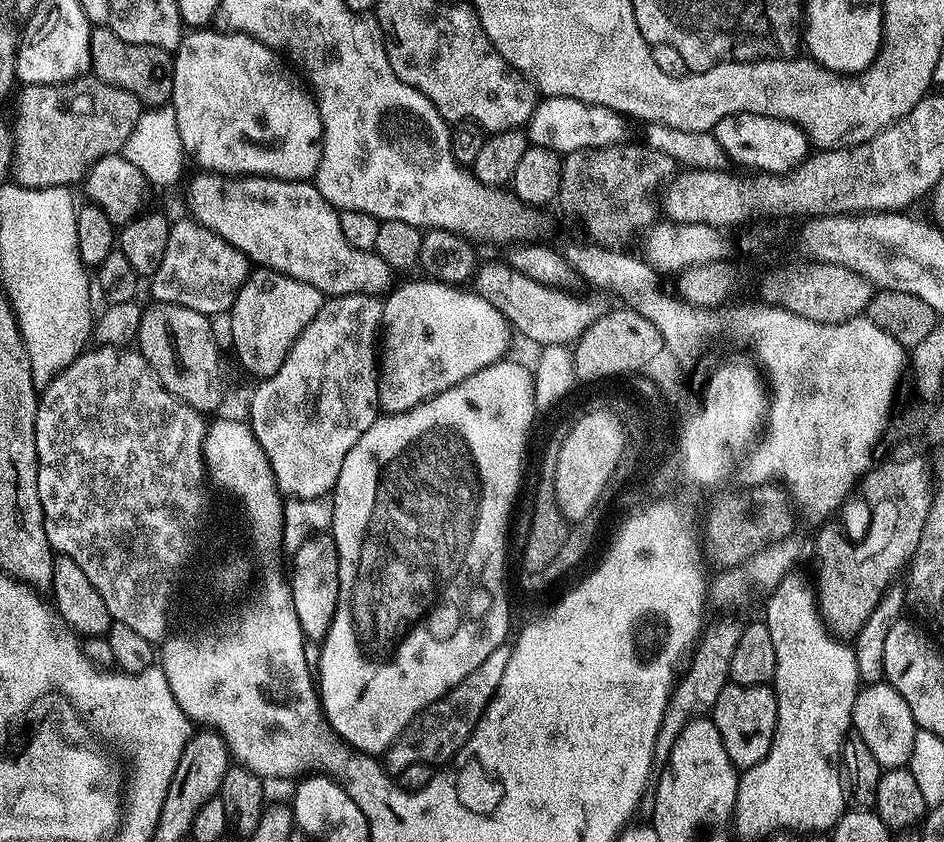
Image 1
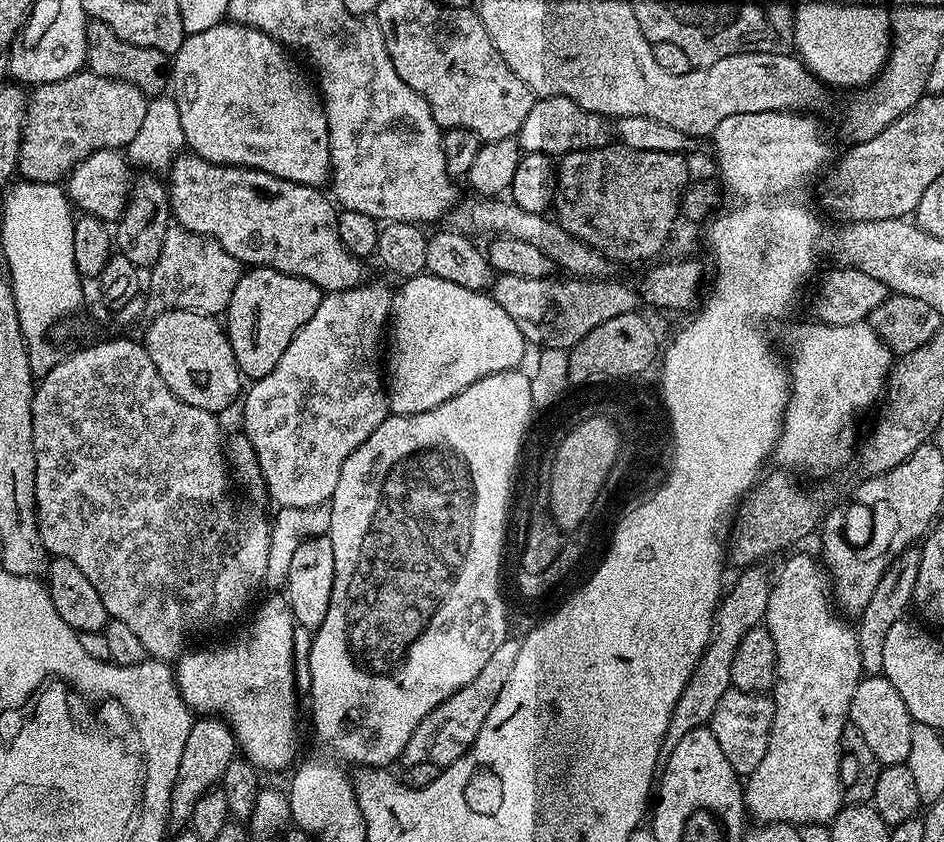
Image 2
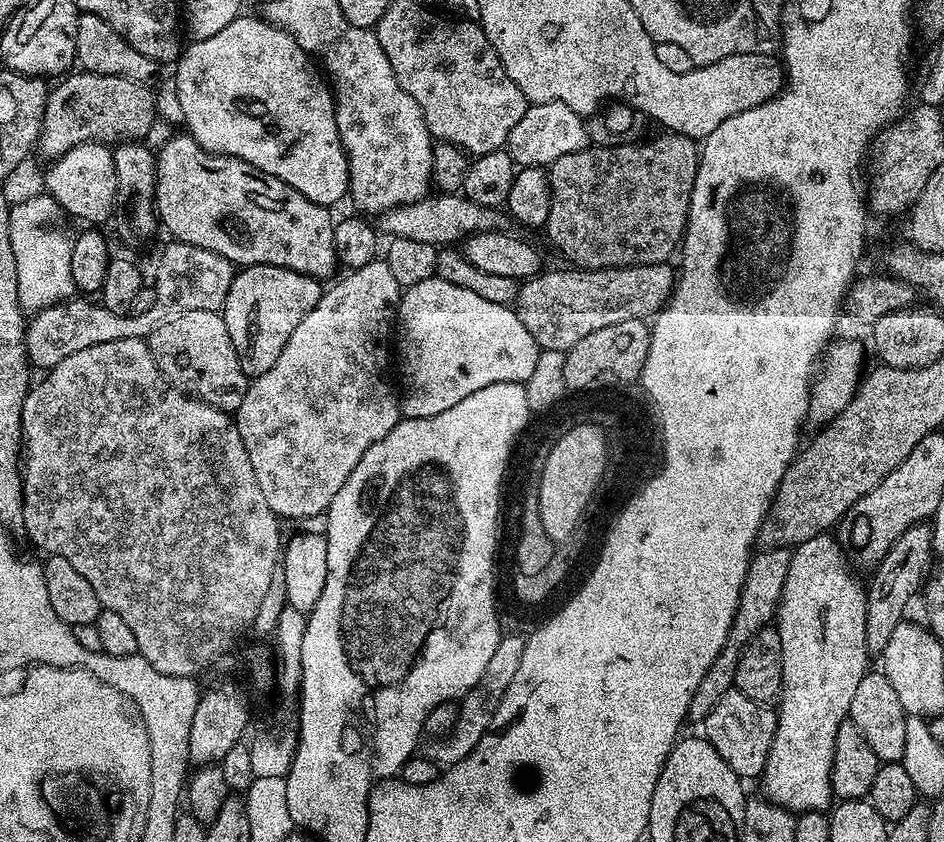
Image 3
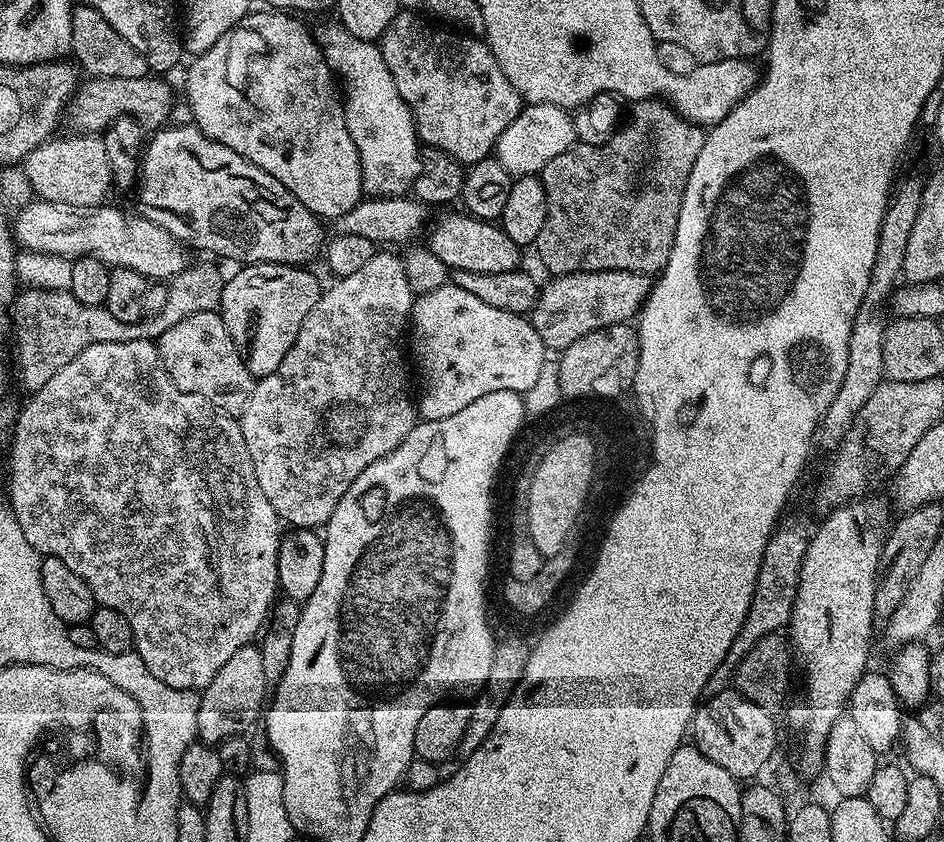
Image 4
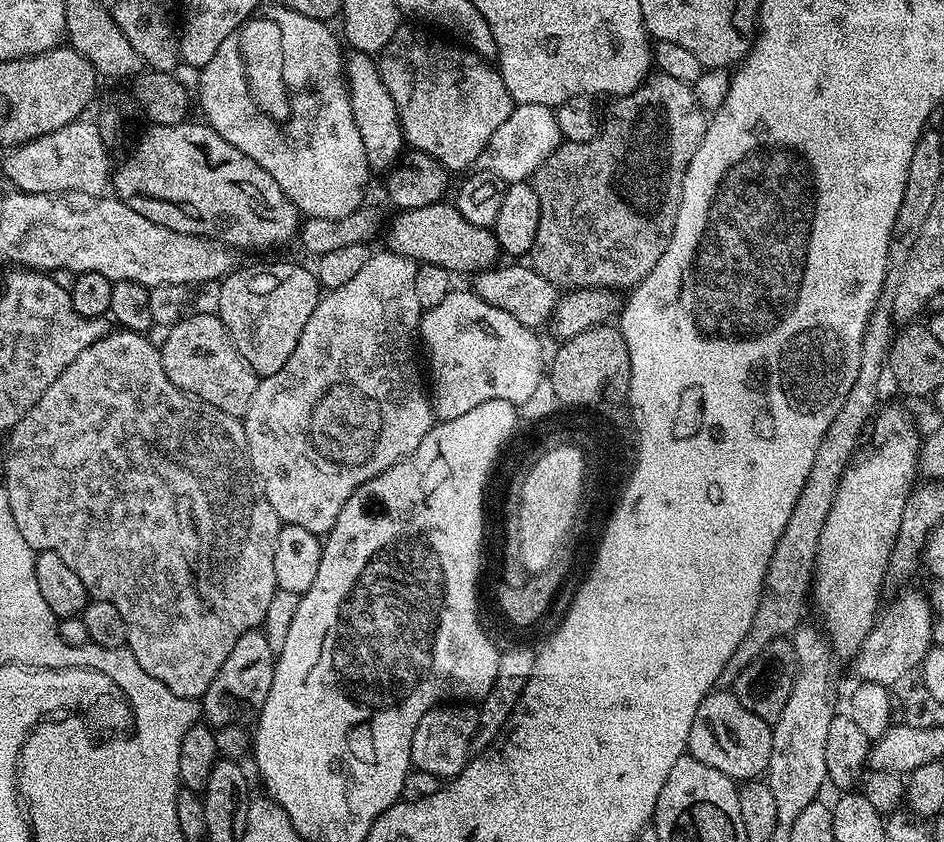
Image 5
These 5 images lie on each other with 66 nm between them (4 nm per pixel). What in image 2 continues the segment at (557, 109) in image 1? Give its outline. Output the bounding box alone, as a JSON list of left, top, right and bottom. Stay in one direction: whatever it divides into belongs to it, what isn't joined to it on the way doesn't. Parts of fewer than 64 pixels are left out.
[516,96,610,156]

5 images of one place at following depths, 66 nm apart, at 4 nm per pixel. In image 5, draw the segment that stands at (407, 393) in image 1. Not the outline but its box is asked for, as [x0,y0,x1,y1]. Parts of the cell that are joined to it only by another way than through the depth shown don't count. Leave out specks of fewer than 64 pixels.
[418,290,546,421]

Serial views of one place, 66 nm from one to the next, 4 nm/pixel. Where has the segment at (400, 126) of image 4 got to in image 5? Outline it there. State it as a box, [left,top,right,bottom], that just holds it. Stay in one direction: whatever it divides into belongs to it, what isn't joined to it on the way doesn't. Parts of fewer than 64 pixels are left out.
[346,51,406,170]

